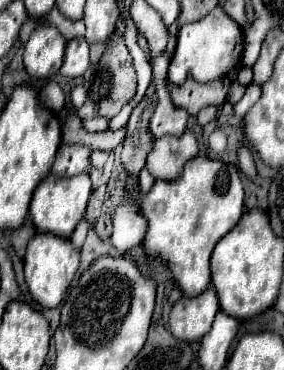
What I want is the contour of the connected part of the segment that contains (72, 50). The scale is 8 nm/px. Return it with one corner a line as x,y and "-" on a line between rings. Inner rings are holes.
85,38
71,40
67,44
61,74
69,76
69,78
77,78
87,70
87,66
89,66
89,44
87,44
87,40

